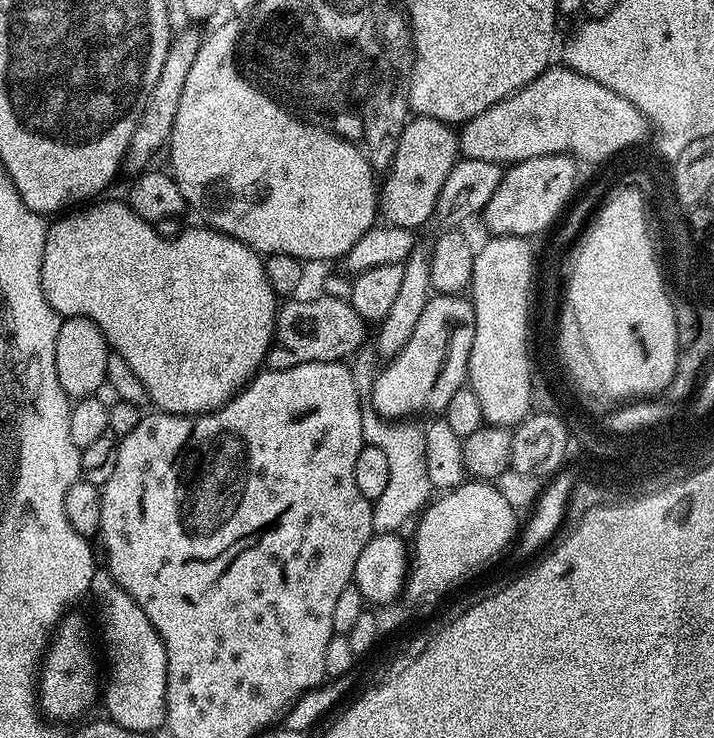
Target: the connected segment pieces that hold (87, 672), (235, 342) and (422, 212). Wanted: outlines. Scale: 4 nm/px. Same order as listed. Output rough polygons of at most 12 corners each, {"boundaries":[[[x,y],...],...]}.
{"boundaries":[[[80,616],[56,625],[38,673],[49,721],[76,720],[102,692]],[[127,203],[48,224],[42,290],[159,411],[265,367],[278,297],[225,232]],[[416,116],[404,125],[378,212],[419,230],[457,164],[458,132]]]}

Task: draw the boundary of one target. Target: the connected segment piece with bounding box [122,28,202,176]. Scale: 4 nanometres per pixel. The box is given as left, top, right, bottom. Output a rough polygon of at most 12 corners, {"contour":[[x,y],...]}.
{"contour":[[201,33],[175,35],[124,155],[145,171],[169,143]]}

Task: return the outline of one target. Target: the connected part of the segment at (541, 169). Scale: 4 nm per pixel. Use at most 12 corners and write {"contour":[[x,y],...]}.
{"contour":[[562,153],[513,163],[483,208],[492,236],[533,238],[577,195]]}

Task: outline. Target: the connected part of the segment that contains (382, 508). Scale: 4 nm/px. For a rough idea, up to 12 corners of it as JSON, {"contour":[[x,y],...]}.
{"contour":[[362,407],[364,442],[386,454],[377,533],[399,533],[433,495],[424,428]]}

